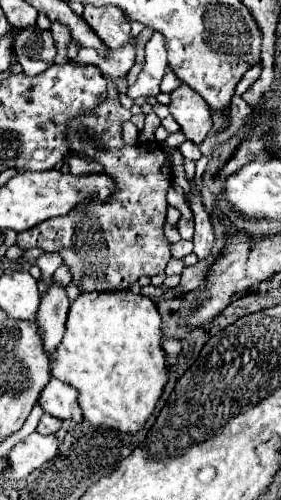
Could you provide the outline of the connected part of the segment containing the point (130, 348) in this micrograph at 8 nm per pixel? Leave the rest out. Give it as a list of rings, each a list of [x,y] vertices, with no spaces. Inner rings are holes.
[[[131,290],[79,294],[69,308],[67,322],[65,322],[65,336],[61,344],[55,348],[55,352],[49,354],[49,368],[51,368],[51,376],[55,378],[49,380],[49,384],[43,388],[39,396],[39,406],[47,414],[59,420],[73,420],[73,422],[79,422],[85,418],[95,426],[109,426],[129,434],[139,432],[145,426],[151,412],[155,410],[155,404],[169,378],[167,358],[161,350],[161,316],[153,300],[143,294],[135,294]]]

